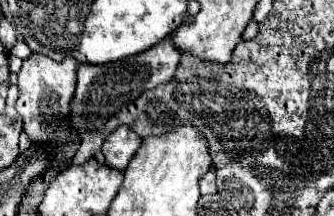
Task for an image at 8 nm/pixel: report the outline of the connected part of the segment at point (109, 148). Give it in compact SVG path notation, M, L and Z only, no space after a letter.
M120 126L106 138L102 152L106 156L106 164L122 172L138 148L140 148L138 134L126 126Z

